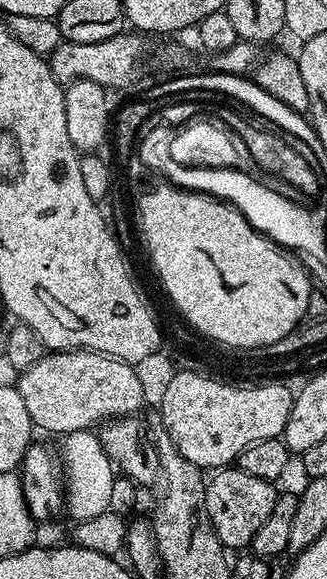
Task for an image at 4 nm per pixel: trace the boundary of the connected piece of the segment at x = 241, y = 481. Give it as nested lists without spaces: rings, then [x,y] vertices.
[[[220,468],[210,475],[207,482],[207,515],[222,546],[231,552],[250,547],[253,536],[257,536],[257,528],[261,528],[265,520],[269,520],[269,512],[273,512],[277,497],[275,489],[272,483],[249,476],[249,472],[238,468]]]

